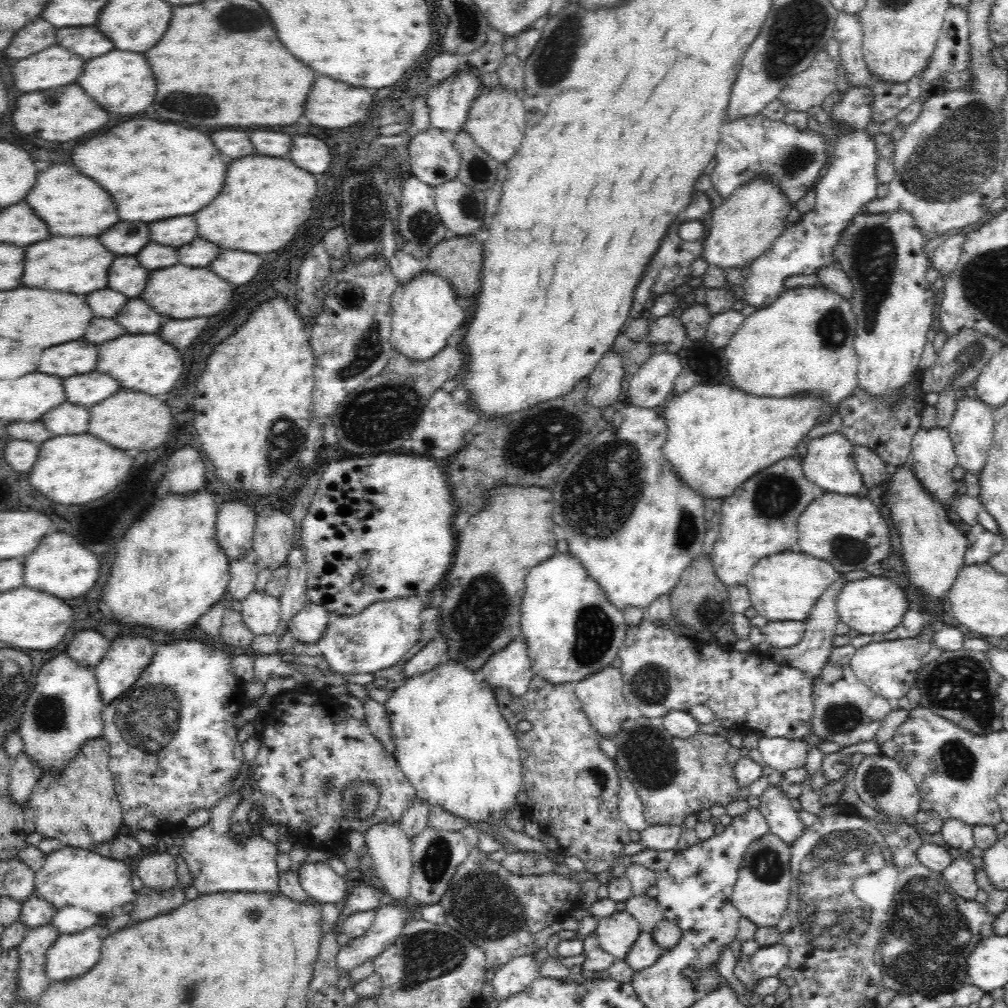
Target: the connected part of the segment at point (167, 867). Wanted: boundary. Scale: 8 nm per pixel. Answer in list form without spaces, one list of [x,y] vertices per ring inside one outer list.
[[[167,850],[154,851],[137,862],[137,874],[143,886],[166,890],[178,882],[175,856]]]

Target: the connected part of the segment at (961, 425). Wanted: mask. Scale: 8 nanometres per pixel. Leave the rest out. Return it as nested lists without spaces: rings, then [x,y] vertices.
[[[964,395],[955,402],[955,410],[947,428],[958,455],[958,463],[967,473],[979,473],[986,462],[994,436],[993,409],[978,397],[970,395]]]

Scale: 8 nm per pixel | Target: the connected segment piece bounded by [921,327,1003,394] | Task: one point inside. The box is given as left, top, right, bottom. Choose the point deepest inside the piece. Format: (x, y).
(963, 356)

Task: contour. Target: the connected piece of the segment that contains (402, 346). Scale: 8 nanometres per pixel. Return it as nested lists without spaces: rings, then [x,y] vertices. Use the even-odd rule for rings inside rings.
[[[422,269],[409,281],[399,284],[391,298],[391,340],[394,350],[412,359],[433,357],[447,345],[448,337],[464,322],[466,310],[458,304],[452,284],[444,275]]]

